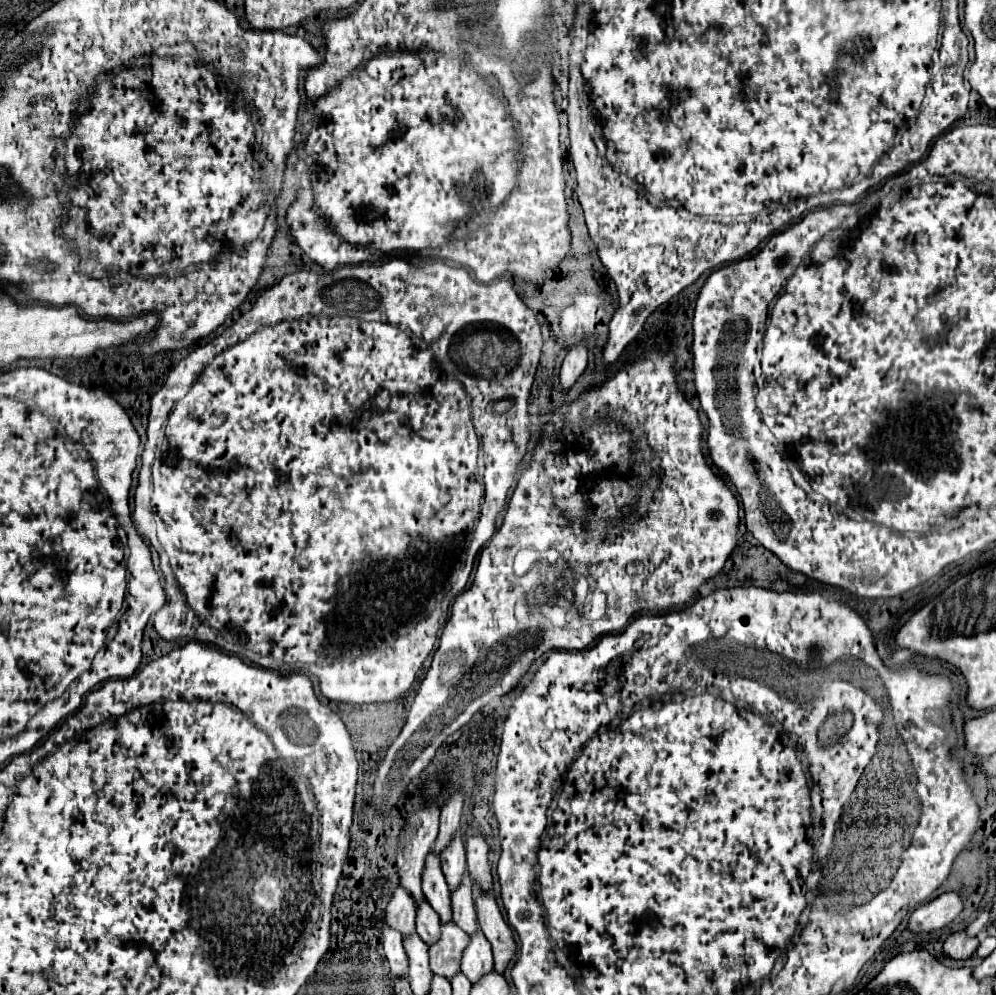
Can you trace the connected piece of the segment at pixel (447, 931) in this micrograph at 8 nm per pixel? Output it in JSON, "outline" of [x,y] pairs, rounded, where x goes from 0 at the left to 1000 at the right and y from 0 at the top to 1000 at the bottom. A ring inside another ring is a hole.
{"outline":[[[455,925],[443,929],[441,945],[431,949],[431,969],[437,979],[445,979],[453,983],[457,975],[461,975],[461,959],[465,951],[469,951],[471,939],[465,937]]]}

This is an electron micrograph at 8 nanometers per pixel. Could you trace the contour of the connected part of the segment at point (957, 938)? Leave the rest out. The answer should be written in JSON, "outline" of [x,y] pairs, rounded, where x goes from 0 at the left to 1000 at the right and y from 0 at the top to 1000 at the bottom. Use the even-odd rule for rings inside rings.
{"outline":[[[965,935],[965,937],[955,939],[955,941],[949,945],[947,955],[949,955],[949,959],[951,959],[953,963],[959,963],[959,965],[971,965],[971,963],[975,963],[975,961],[979,959],[981,951],[983,951],[981,941],[973,941],[971,937]]]}

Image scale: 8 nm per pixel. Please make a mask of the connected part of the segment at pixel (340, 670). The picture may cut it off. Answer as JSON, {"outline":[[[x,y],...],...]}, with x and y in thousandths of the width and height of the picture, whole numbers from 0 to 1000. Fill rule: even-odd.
{"outline":[[[395,259],[381,267],[342,267],[326,275],[300,271],[286,277],[280,285],[268,289],[256,308],[236,326],[232,326],[222,338],[206,348],[196,350],[188,360],[184,360],[172,372],[162,392],[152,400],[148,446],[140,474],[140,488],[136,492],[134,525],[140,537],[144,541],[149,539],[148,544],[159,555],[165,582],[176,579],[176,585],[180,587],[168,593],[168,607],[154,621],[154,629],[160,639],[164,643],[194,641],[204,647],[216,647],[230,657],[238,657],[256,665],[258,669],[278,675],[314,677],[320,681],[324,699],[336,706],[361,710],[372,706],[395,706],[407,699],[427,661],[435,653],[441,633],[449,625],[451,607],[467,593],[471,585],[477,557],[498,534],[499,519],[507,511],[509,496],[519,486],[531,442],[548,432],[537,415],[531,415],[531,396],[543,350],[545,336],[539,316],[527,308],[515,285],[507,279],[485,285],[463,267],[449,267],[443,263],[417,267],[407,259]],[[501,402],[511,402],[513,414],[497,414],[495,406]]]}

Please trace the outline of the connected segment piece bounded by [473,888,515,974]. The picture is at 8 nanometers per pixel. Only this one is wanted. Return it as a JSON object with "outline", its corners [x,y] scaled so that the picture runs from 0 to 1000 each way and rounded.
{"outline":[[[475,892],[475,903],[477,903],[477,915],[479,915],[481,933],[495,951],[497,973],[501,973],[503,979],[505,979],[507,971],[511,969],[513,961],[517,959],[517,945],[515,945],[513,933],[505,925],[493,894]]]}

